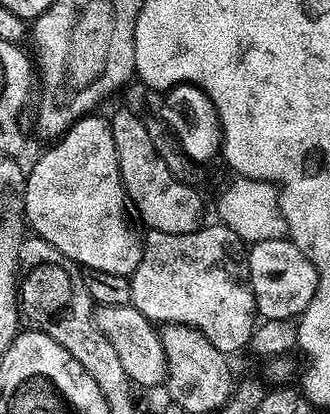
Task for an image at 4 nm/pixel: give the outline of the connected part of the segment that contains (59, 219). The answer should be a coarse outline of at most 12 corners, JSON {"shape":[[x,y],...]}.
{"shape":[[77,118],[24,179],[35,237],[130,276],[144,247],[109,119]]}

